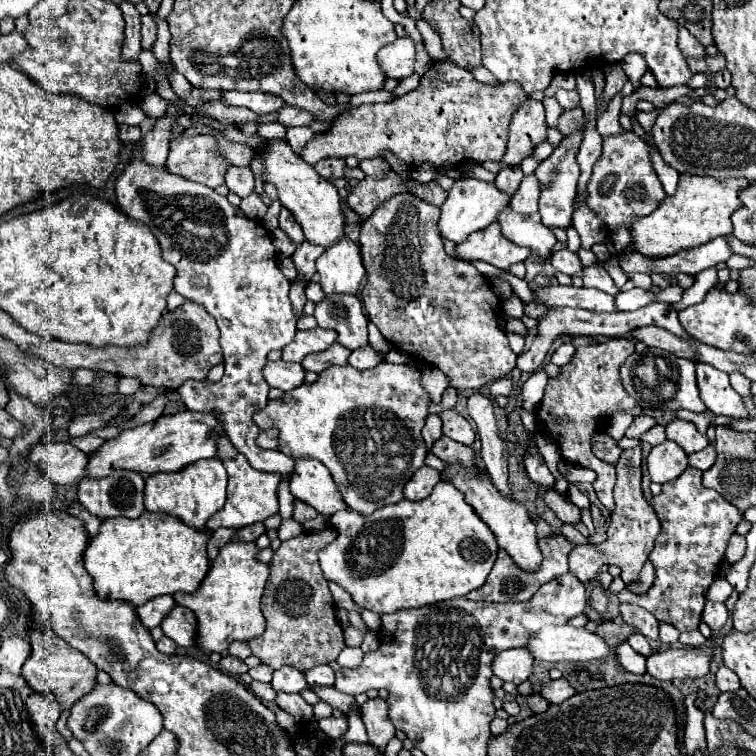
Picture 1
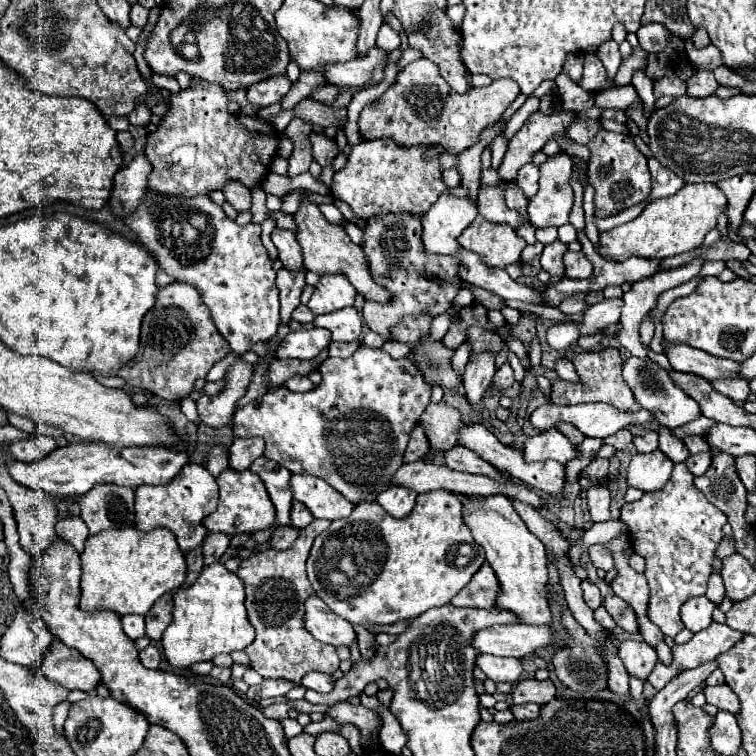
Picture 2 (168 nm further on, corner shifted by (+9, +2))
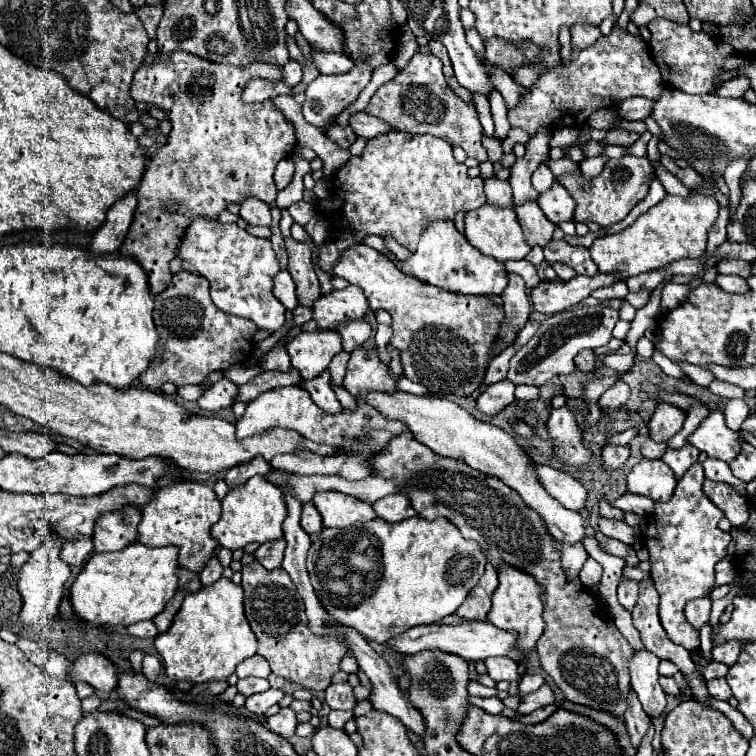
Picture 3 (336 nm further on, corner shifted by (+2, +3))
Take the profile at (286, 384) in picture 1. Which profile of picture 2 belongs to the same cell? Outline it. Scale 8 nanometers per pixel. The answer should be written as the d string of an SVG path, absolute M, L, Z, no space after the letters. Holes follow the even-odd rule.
M299 375L287 379L285 387L291 389L291 391L301 391L301 393L303 393L303 391L311 391L311 389L315 389L315 385L309 381L309 377L299 377Z

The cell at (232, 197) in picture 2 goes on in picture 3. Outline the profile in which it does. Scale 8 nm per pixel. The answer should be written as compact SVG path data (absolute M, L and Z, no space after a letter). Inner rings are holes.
M256 196L244 198L240 202L240 216L248 224L256 224L256 226L266 226L266 224L272 222L272 218L270 218L270 206L266 202L258 200Z

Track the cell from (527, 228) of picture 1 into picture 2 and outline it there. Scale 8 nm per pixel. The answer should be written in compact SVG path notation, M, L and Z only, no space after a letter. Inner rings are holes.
M481 185L477 207L479 207L479 213L493 223L509 223L511 227L517 227L521 221L519 213L515 209L509 209L503 203L503 191L499 191L499 187Z

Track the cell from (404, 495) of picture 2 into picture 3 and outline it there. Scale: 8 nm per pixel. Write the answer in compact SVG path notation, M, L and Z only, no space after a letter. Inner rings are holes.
M390 494L390 496L374 502L372 508L380 518L384 518L388 522L400 522L400 520L416 516L416 510L412 508L410 498L406 494Z

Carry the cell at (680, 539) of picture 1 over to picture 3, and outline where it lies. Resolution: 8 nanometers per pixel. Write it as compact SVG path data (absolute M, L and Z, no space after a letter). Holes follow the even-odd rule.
M696 462L694 466L690 466L686 470L686 474L682 478L678 478L678 484L676 484L672 498L668 502L656 502L654 504L654 510L652 510L654 520L650 520L650 526L652 526L656 536L644 538L644 544L650 552L650 578L654 580L654 586L660 594L660 622L662 622L668 638L672 642L684 646L686 650L698 648L700 640L698 640L698 632L688 624L688 620L684 616L684 606L692 598L708 596L708 592L714 588L714 582L716 582L714 566L726 556L726 548L728 548L728 542L732 538L730 532L724 532L718 528L718 522L724 518L724 512L718 510L718 506L704 494L702 482L704 482L704 470Z

